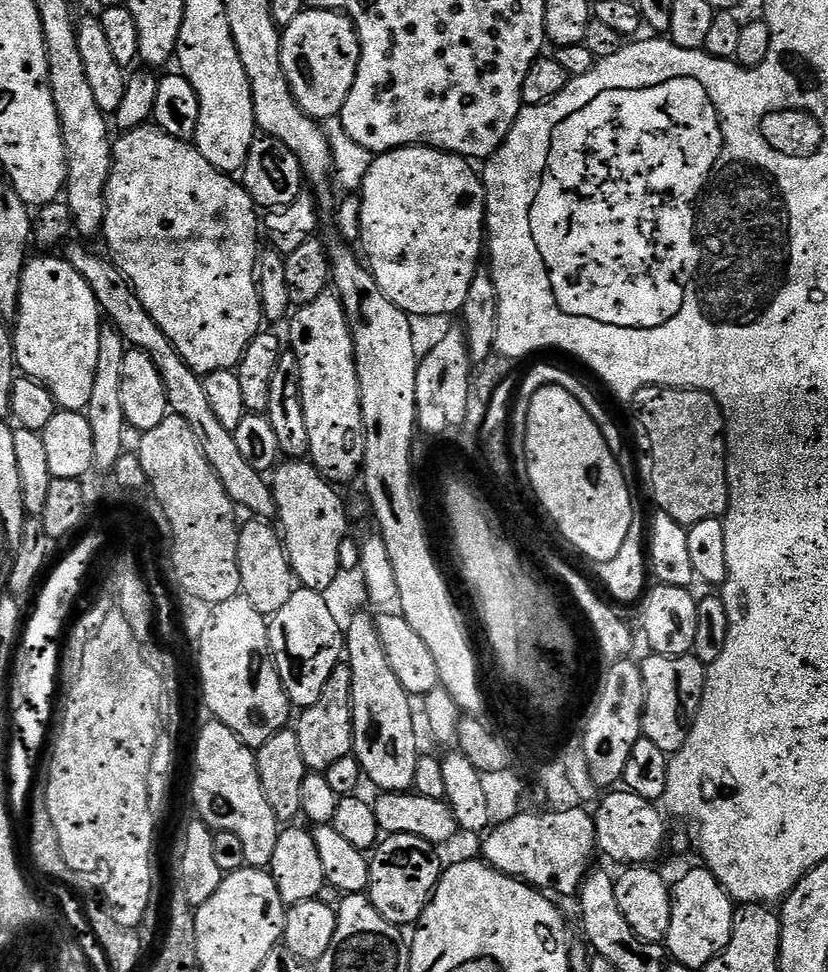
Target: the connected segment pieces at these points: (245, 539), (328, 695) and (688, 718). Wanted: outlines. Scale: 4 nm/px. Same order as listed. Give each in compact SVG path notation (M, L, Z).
M260 518L249 519L248 525L240 528L238 538L238 570L240 571L240 591L249 600L254 610L265 618L271 618L286 602L294 591L294 577L288 555L284 549L281 533L271 523Z
M341 662L330 674L326 687L314 706L303 709L299 713L296 724L294 720L294 731L298 734L298 747L302 749L302 762L307 766L309 772L322 772L334 766L338 758L346 758L353 755L352 750L352 665L348 662Z
M648 654L648 657L642 660L640 669L646 686L646 702L640 727L643 739L654 742L658 750L669 754L682 750L682 746L686 746L686 738L702 706L706 665L695 654L686 656Z

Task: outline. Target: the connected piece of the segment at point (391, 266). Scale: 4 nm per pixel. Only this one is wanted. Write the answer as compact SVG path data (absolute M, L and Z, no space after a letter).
M413 146L410 148L395 148L393 152L382 152L375 157L373 164L370 166L369 173L366 174L364 184L361 185L358 195L361 202L361 232L358 241L359 247L364 247L362 251L363 259L366 261L366 267L369 272L372 273L373 278L378 282L378 286L382 290L382 294L386 294L386 298L390 298L390 302L394 302L394 306L398 306L404 311L409 318L417 318L416 316L456 316L460 311L460 307L466 302L466 293L470 290L470 282L474 282L476 273L478 271L478 265L480 256L482 260L482 253L486 248L486 217L484 214L484 182L479 171L476 172L471 168L473 165L469 163L465 157L456 156L453 152L441 152L438 148L425 148L423 146Z

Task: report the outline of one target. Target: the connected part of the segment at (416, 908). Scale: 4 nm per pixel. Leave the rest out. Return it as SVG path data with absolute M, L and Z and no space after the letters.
M414 834L385 835L377 843L370 856L366 895L386 922L412 926L419 921L440 882L442 863L436 852L439 852L437 845L414 838Z

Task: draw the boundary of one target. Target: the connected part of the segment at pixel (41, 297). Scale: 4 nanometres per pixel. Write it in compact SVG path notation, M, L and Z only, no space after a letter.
M40 254L37 258L29 259L28 263L24 265L24 273L22 274L22 290L20 291L20 312L16 315L14 321L14 343L16 345L16 362L19 371L25 377L33 380L39 380L52 392L52 397L56 399L57 405L61 409L69 412L83 412L90 402L90 390L94 386L94 366L98 366L98 334L100 333L100 326L102 323L102 313L98 302L94 298L94 294L90 290L90 286L86 286L86 282L82 278L82 274L78 274L78 270L74 270L74 266L70 266L67 260L61 258L59 255L50 256L54 254Z

